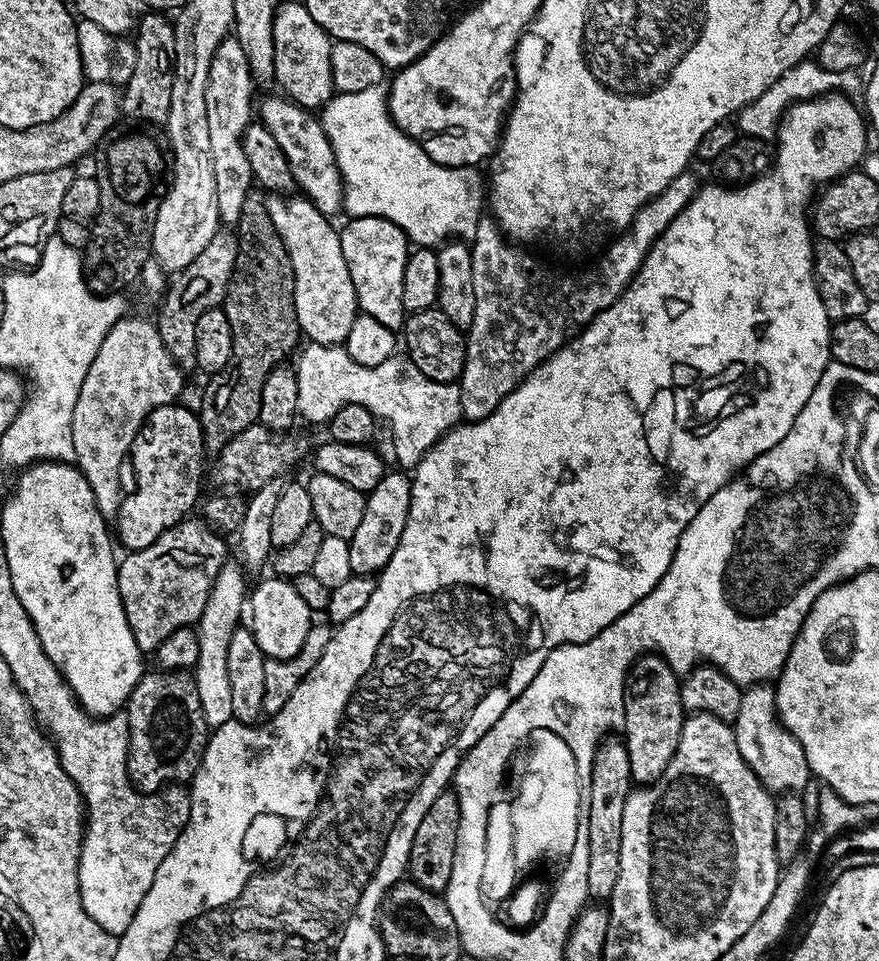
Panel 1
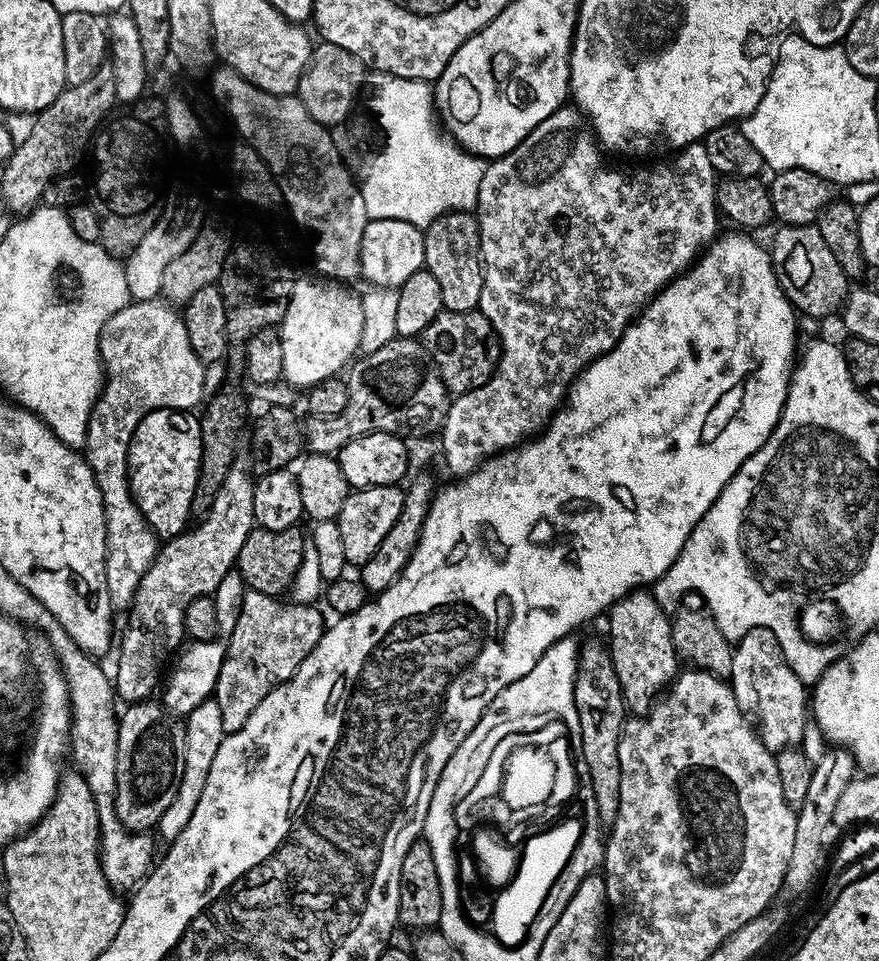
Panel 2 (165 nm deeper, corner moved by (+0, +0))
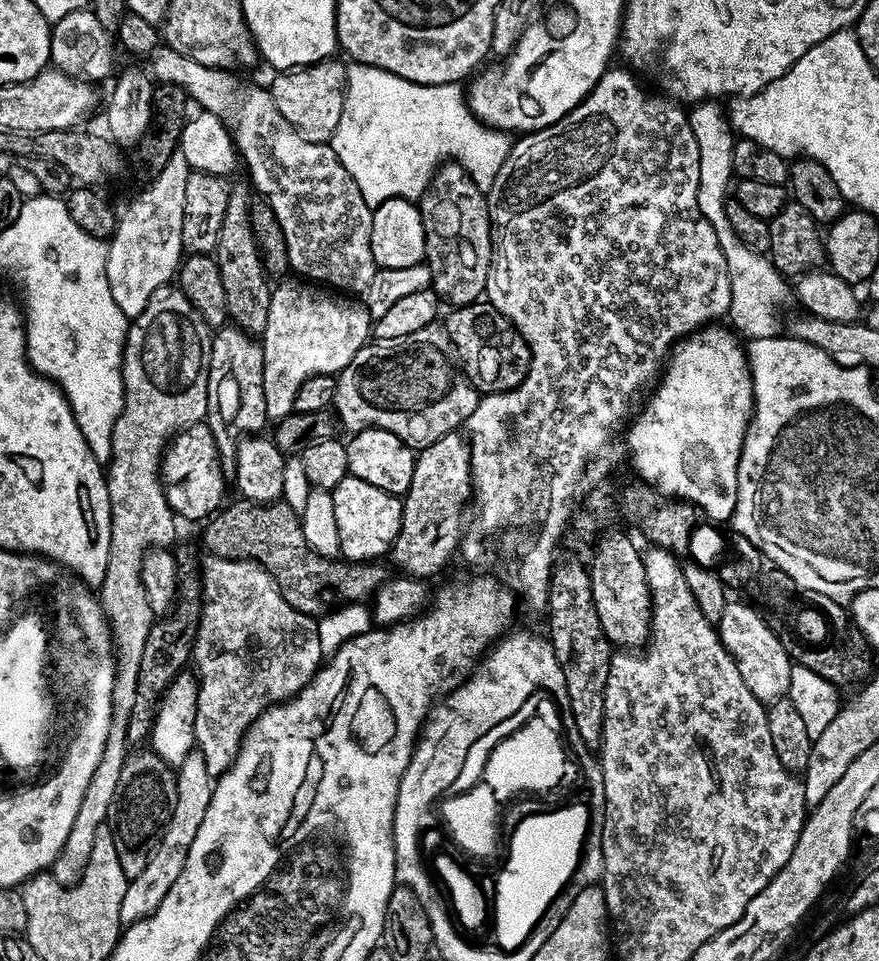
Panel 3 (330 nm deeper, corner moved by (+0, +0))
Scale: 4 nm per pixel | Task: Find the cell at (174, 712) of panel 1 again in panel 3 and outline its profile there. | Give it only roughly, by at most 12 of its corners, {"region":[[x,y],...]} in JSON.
{"region":[[151,750],[125,760],[110,827],[130,881],[146,870],[178,802]]}

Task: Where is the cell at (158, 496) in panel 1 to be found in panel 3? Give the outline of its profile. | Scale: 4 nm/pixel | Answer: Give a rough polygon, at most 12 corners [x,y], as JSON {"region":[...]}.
{"region":[[207,423],[172,437],[162,460],[168,507],[200,521],[225,503]]}

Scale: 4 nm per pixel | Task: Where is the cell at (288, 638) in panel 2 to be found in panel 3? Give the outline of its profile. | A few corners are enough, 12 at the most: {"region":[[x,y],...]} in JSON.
{"region":[[205,555],[195,751],[219,778],[326,654],[252,560]]}

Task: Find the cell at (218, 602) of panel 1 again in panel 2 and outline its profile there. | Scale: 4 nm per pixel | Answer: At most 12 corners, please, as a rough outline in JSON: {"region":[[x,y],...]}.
{"region":[[209,698],[184,720],[186,766],[158,825],[164,842],[182,834],[218,746],[222,710]]}

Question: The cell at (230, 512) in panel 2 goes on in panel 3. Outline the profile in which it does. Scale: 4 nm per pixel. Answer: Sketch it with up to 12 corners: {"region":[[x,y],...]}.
{"region":[[215,329],[206,423],[225,473],[265,431],[261,341]]}

